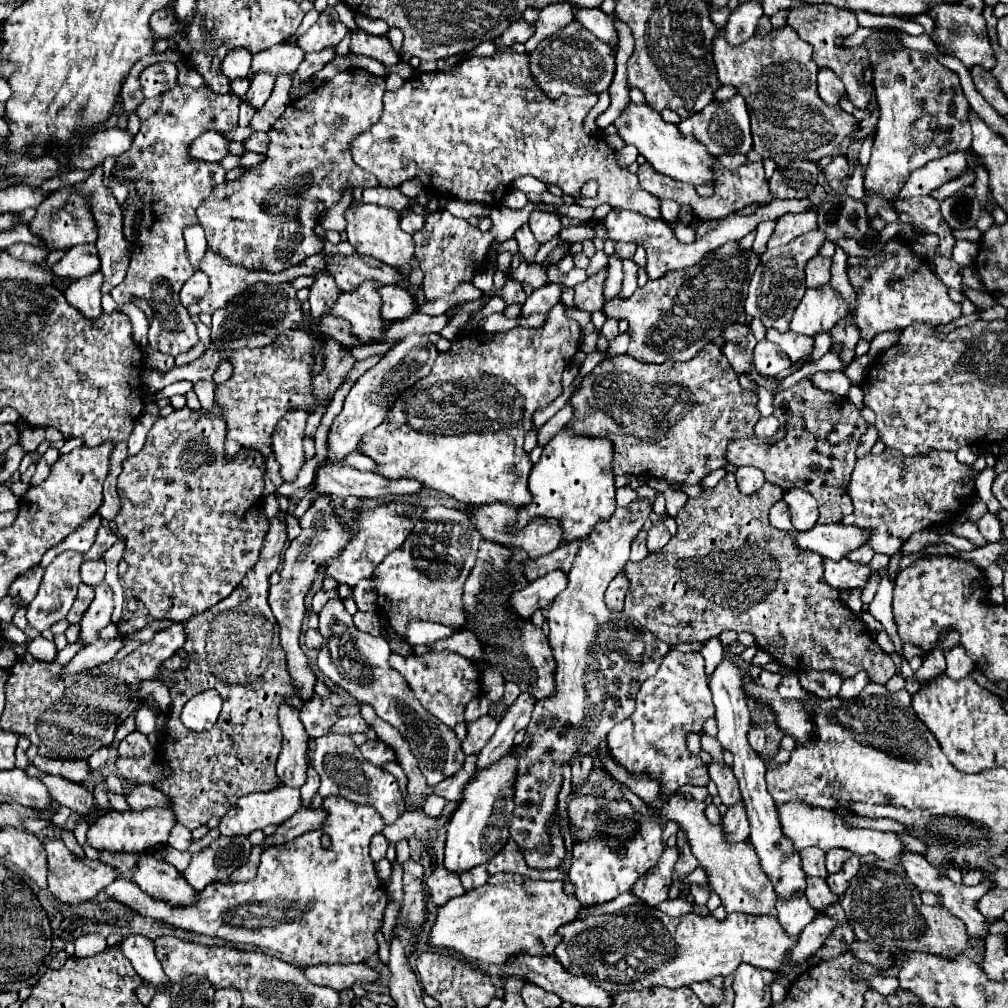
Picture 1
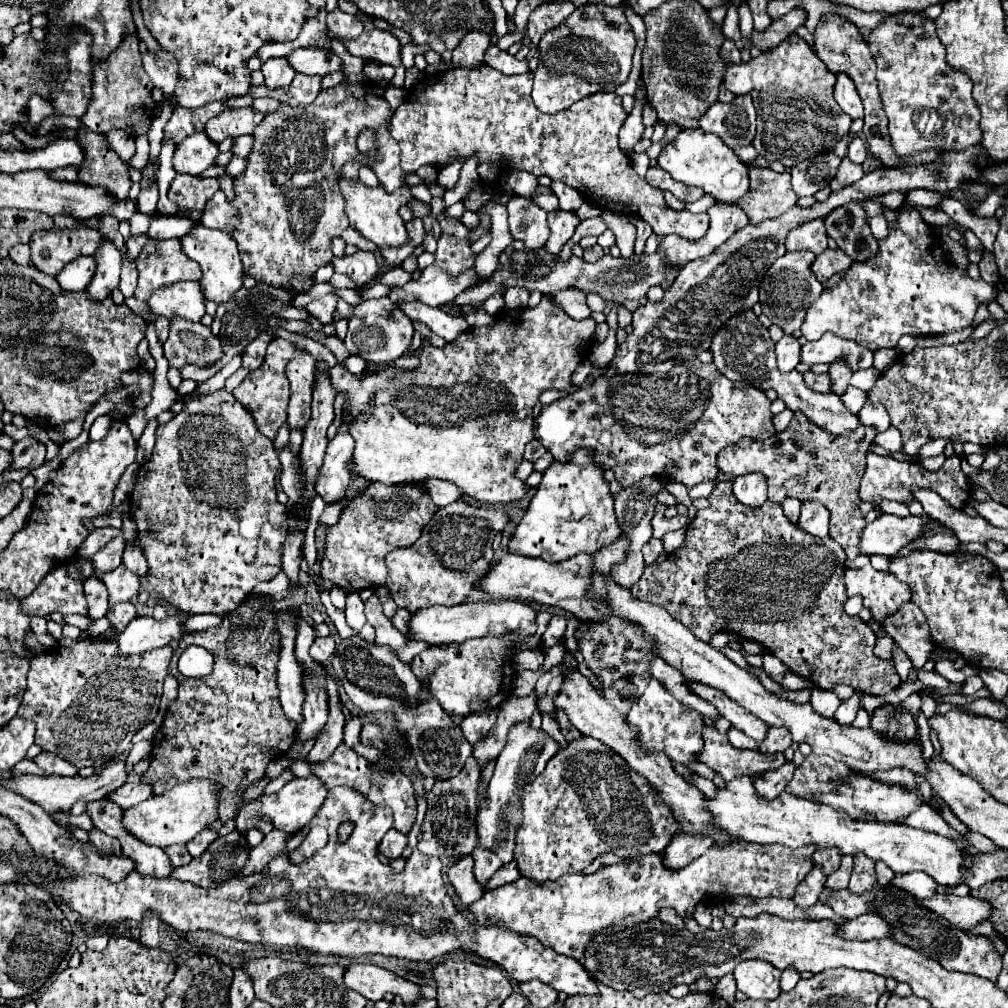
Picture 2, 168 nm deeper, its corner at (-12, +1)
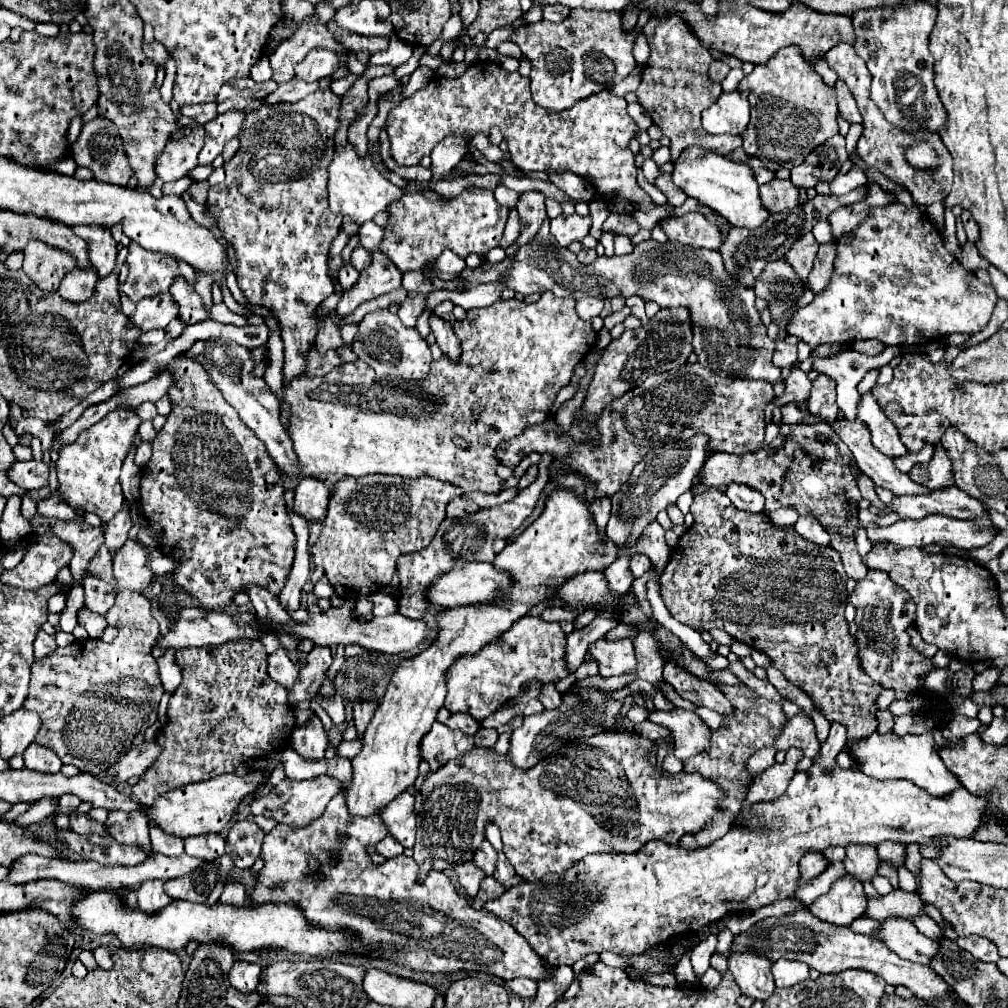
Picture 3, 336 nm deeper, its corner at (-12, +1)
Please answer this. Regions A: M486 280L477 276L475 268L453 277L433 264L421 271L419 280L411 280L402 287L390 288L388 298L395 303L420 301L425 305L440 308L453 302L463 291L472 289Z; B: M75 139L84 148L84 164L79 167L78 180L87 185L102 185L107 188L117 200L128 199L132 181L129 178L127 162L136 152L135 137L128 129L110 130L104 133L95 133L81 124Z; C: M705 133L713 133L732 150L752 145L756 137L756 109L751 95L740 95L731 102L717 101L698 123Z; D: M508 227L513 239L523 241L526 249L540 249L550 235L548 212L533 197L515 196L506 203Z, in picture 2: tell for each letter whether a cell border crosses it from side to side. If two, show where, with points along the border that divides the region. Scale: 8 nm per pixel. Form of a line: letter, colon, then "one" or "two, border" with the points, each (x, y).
A: one
B: two, border (104, 134), (112, 149), (126, 162)
C: one
D: one

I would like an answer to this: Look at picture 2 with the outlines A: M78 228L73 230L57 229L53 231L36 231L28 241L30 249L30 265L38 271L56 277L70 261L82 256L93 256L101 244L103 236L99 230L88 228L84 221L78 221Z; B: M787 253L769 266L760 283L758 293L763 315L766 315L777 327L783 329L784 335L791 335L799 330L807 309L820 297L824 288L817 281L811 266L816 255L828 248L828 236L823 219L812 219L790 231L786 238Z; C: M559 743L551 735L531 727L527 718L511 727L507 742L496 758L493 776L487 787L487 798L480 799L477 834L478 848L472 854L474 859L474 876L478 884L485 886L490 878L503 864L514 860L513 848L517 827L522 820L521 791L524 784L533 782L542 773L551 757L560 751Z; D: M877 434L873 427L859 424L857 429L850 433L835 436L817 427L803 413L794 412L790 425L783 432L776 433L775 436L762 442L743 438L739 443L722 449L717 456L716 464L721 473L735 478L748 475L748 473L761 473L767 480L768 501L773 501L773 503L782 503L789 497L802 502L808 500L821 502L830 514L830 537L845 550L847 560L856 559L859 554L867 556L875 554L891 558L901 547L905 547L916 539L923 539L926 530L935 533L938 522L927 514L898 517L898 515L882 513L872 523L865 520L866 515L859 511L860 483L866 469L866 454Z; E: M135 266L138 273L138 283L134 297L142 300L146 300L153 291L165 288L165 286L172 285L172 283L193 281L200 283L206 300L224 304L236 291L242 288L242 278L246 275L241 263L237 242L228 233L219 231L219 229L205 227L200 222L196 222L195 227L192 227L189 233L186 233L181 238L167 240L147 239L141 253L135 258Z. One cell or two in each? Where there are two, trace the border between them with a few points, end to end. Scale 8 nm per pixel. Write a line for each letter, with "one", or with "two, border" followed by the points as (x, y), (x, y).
A: one
B: two, border (787, 252), (808, 249), (814, 256)
C: two, border (479, 847), (494, 852), (503, 863)
D: two, border (868, 523), (861, 530), (857, 542), (860, 553)
E: two, border (180, 238), (180, 250), (200, 267), (201, 274), (198, 281)

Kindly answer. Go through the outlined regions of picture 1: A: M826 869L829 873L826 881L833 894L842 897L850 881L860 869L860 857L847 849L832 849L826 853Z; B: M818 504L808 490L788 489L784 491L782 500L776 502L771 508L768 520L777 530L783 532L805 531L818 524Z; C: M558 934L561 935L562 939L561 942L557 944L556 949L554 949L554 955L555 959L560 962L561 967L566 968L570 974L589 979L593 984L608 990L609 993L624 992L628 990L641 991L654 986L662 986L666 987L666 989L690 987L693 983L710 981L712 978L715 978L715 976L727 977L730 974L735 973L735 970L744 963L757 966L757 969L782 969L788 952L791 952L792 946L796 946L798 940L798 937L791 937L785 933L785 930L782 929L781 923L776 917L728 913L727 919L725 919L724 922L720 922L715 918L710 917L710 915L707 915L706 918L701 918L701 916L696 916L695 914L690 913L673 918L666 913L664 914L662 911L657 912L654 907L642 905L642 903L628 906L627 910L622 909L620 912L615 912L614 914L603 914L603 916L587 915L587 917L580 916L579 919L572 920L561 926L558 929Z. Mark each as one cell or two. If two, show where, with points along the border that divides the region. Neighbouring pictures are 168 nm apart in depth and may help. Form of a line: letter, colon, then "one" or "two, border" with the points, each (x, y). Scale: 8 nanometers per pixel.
A: two, border (854, 855), (835, 873), (829, 874)
B: two, border (782, 498), (789, 512), (792, 526), (795, 529)
C: one

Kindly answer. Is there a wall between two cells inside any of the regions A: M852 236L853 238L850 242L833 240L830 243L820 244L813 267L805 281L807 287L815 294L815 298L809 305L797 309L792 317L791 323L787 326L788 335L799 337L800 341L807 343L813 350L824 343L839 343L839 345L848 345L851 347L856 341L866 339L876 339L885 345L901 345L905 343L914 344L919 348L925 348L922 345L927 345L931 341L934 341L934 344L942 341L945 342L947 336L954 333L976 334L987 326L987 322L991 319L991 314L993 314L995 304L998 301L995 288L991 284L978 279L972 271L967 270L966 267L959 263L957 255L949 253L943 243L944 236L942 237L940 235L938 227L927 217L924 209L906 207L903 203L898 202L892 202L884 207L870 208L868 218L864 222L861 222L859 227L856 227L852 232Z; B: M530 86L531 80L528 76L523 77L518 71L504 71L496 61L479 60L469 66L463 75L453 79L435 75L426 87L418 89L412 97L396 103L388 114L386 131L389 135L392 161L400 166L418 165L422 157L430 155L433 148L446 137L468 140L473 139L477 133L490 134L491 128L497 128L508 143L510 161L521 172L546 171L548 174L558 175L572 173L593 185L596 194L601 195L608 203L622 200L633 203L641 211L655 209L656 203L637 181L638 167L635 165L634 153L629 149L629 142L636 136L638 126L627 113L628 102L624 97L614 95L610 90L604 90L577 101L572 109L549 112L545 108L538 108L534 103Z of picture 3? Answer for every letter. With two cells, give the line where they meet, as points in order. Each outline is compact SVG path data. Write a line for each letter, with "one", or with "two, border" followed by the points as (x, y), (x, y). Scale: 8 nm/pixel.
A: two, border (837, 241), (837, 251), (830, 280), (823, 290), (815, 294)
B: one

